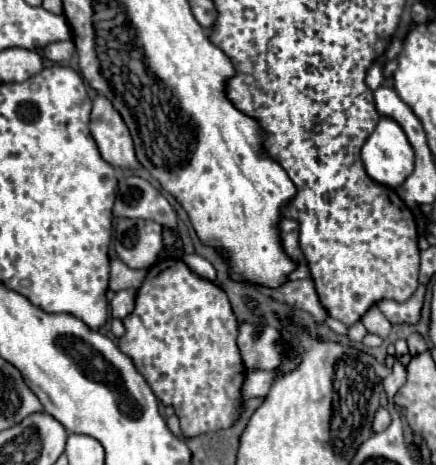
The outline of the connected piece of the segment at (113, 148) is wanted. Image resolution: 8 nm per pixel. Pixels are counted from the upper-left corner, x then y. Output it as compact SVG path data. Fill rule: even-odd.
M98 96L90 114L90 132L98 144L102 158L114 168L136 170L138 160L128 126L108 98Z

